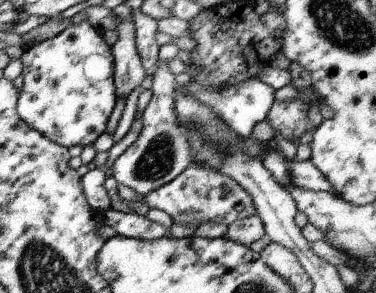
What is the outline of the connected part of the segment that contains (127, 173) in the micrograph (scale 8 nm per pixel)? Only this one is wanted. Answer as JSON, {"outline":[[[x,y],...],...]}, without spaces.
{"outline":[[[167,61],[156,64],[158,69],[152,79],[152,98],[142,114],[142,130],[138,139],[119,156],[109,174],[117,182],[129,186],[139,195],[147,195],[153,190],[172,182],[195,160],[191,149],[189,130],[177,123],[173,94],[177,87],[175,76],[167,68]]]}

